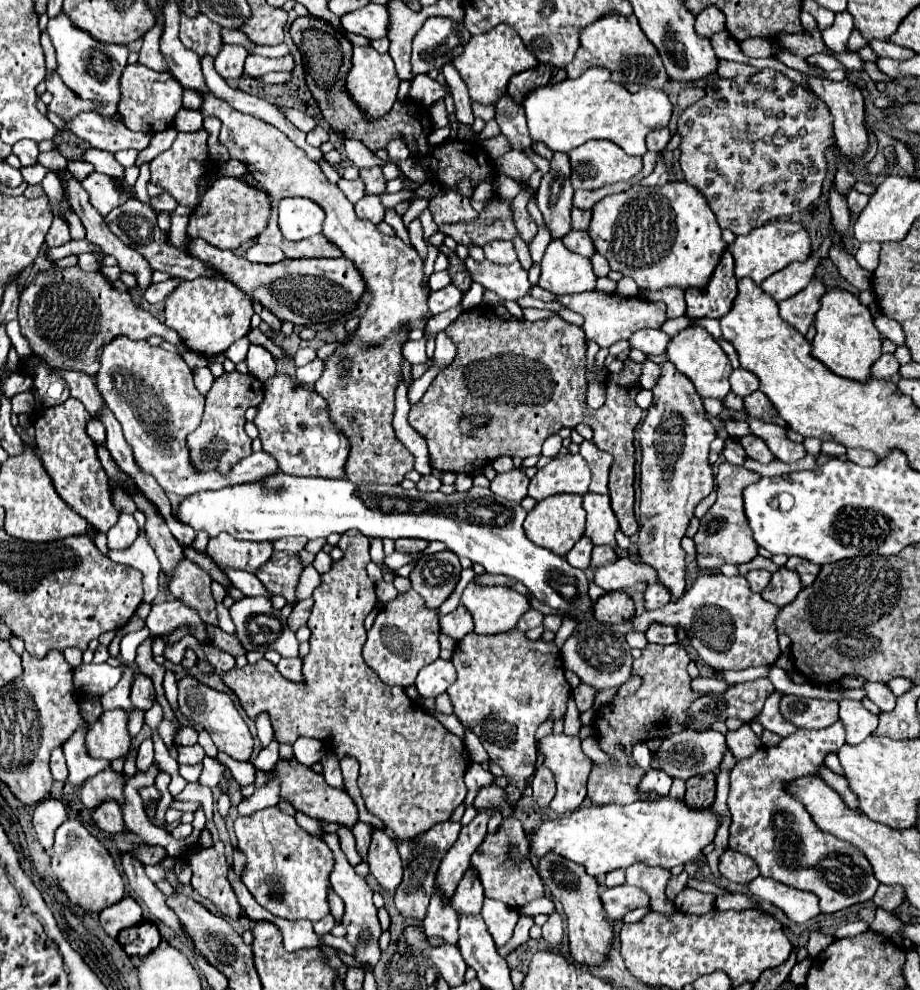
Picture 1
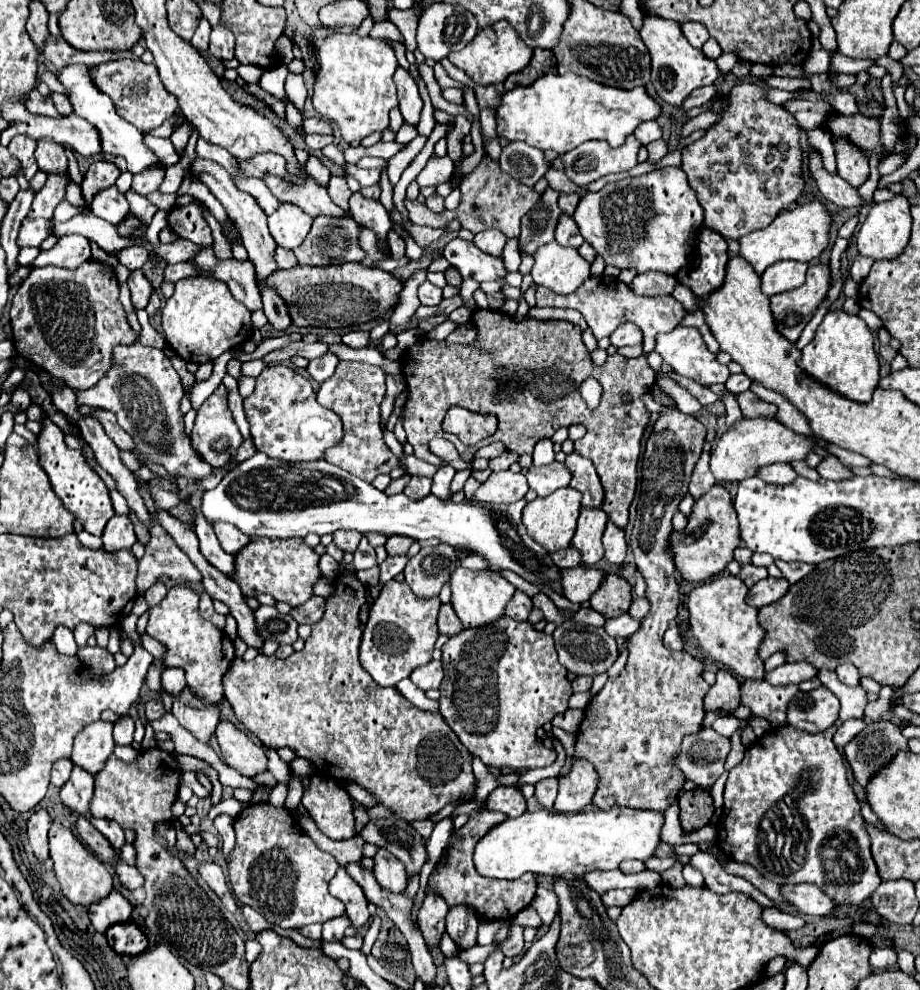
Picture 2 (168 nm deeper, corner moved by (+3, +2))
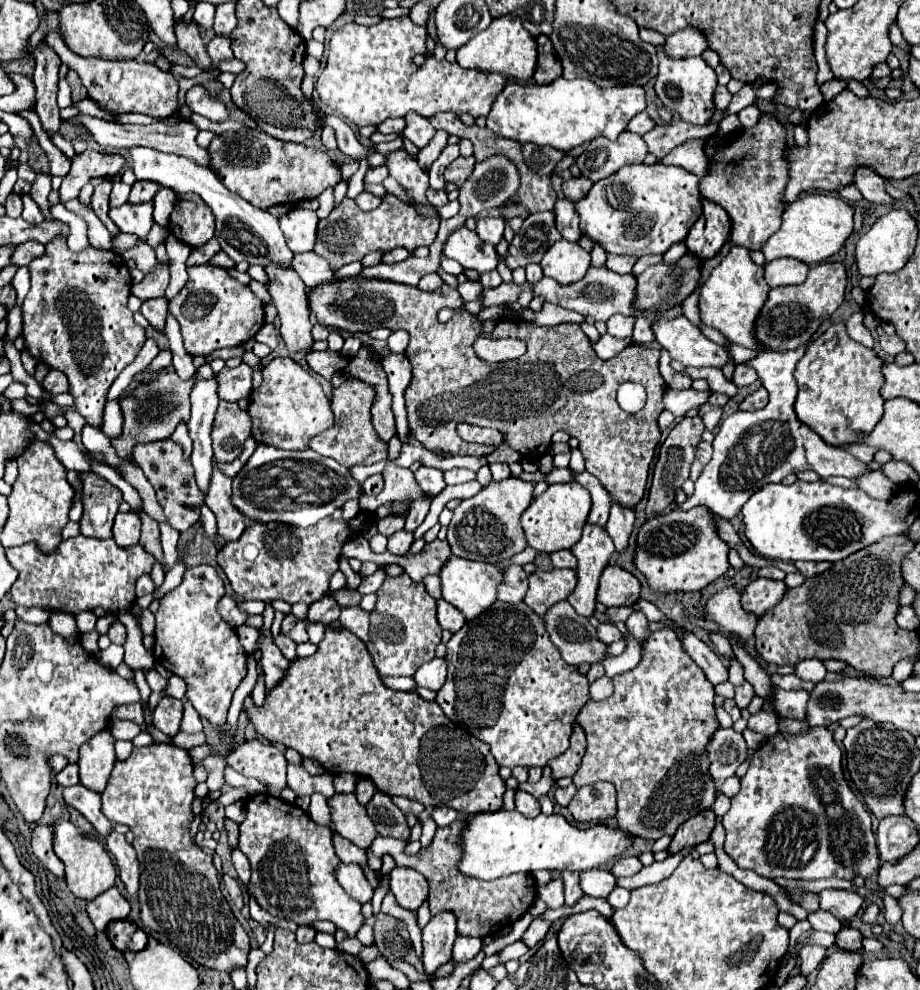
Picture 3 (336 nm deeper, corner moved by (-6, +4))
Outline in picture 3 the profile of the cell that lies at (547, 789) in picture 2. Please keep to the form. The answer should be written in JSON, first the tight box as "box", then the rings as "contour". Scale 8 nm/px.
{"box":[556,785,578,807],"contour":[[[570,785],[570,787],[566,787],[566,789],[562,789],[562,787],[558,787],[556,789],[556,803],[558,805],[562,805],[562,807],[566,807],[570,801],[572,801],[572,797],[576,795],[576,791],[578,791],[578,787],[576,785]]]}

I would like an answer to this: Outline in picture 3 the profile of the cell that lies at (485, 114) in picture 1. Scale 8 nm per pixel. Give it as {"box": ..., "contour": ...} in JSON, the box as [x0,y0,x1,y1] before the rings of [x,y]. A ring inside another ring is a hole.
{"box":[316,15,507,127],"contour":[[[408,15],[380,21],[374,27],[356,23],[344,25],[330,39],[326,67],[316,81],[322,103],[358,127],[378,127],[382,121],[404,117],[410,111],[422,117],[434,117],[442,111],[456,115],[470,113],[474,119],[486,115],[494,95],[506,85],[507,77],[436,61],[426,47],[426,37],[426,27],[414,25]],[[414,55],[424,55],[424,63],[416,65],[412,61]],[[462,101],[468,101],[468,105],[462,105]]]}

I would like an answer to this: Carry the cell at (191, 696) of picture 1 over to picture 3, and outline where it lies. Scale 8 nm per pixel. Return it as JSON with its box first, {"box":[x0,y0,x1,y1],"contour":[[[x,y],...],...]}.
{"box":[188,741,286,797],"contour":[[[244,741],[236,749],[226,749],[224,745],[209,745],[204,743],[188,750],[193,764],[201,762],[212,753],[224,756],[226,763],[246,777],[258,779],[270,797],[280,797],[286,787],[286,759],[274,747],[266,747],[260,741]]]}

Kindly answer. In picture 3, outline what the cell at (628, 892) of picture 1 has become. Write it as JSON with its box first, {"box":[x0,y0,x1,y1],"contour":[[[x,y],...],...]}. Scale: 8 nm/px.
{"box":[606,887,630,909],"contour":[[[616,887],[616,889],[608,895],[606,901],[612,905],[612,909],[620,909],[620,907],[626,905],[628,899],[630,899],[630,891],[624,889],[624,887]]]}

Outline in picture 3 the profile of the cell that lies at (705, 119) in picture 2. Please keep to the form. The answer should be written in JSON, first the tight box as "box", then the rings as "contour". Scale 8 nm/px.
{"box":[738,105,760,129],"contour":[[[750,105],[740,111],[738,118],[743,128],[749,129],[756,125],[760,118],[760,111],[754,105]]]}

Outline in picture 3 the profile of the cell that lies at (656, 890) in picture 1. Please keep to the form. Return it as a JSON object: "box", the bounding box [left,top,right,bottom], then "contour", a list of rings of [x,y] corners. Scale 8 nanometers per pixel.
{"box":[610,855,642,877],"contour":[[[630,855],[630,857],[616,859],[616,863],[612,865],[610,873],[612,873],[614,877],[632,877],[632,875],[636,875],[640,869],[642,869],[642,863],[638,861],[638,857]]]}

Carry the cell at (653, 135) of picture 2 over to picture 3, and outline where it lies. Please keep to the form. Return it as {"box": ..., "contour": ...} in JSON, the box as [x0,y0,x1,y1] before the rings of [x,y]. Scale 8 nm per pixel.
{"box":[628,111,654,135],"contour":[[[642,111],[642,113],[636,113],[632,119],[630,119],[630,123],[628,123],[628,131],[632,131],[632,133],[638,133],[638,135],[644,135],[644,133],[648,133],[650,129],[654,127],[654,121],[650,119],[650,115],[646,113],[646,111]]]}

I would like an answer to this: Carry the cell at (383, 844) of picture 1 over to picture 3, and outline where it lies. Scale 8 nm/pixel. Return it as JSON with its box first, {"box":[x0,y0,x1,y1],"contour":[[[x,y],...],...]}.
{"box":[390,867,428,911],"contour":[[[394,867],[390,873],[390,891],[400,907],[416,911],[428,899],[428,881],[414,869]]]}

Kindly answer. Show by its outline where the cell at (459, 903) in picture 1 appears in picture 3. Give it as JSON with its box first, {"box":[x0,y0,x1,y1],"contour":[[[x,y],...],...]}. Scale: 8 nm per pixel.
{"box":[452,937,482,963],"contour":[[[458,937],[454,943],[454,953],[452,953],[452,961],[456,963],[464,963],[474,959],[482,949],[482,941],[480,939],[470,939],[470,937]]]}

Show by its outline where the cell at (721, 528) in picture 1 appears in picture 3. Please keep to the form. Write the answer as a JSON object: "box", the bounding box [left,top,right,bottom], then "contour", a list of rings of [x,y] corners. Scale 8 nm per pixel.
{"box":[634,509,728,595],"contour":[[[690,509],[662,511],[644,521],[636,537],[634,567],[646,577],[652,591],[660,595],[700,591],[728,571],[728,545],[718,537],[710,517],[710,511]]]}

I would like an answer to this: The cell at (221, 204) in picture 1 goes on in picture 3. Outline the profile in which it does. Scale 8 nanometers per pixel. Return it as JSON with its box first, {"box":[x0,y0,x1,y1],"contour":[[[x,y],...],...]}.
{"box":[168,199,214,247],"contour":[[[182,199],[174,205],[168,229],[178,241],[200,247],[214,237],[214,215],[206,205]]]}

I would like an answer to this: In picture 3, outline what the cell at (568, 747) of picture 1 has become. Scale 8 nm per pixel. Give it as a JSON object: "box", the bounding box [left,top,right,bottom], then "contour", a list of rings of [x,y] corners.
{"box":[568,781,616,823],"contour":[[[598,781],[578,789],[574,799],[568,805],[572,817],[580,823],[606,823],[608,819],[616,817],[616,789],[612,783]]]}

